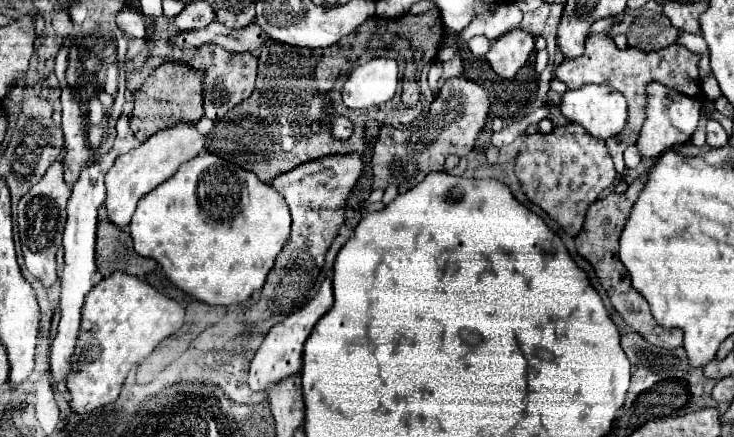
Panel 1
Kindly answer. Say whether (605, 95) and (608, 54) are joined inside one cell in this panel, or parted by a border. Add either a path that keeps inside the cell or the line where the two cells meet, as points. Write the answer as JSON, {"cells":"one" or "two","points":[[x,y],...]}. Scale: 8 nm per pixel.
{"cells":"two","points":[[568,89],[574,90],[588,83],[604,84],[611,85],[625,96],[628,104],[628,120],[625,129],[618,136],[605,141]]}

